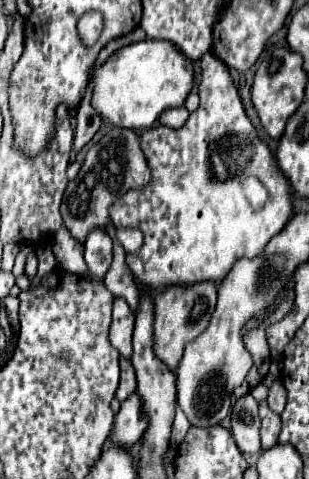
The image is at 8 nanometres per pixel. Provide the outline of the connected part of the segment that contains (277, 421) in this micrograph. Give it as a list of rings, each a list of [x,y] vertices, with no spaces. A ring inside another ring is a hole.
[[[267,400],[259,404],[259,416],[261,416],[261,450],[267,450],[277,444],[281,432],[281,416],[267,406]]]

